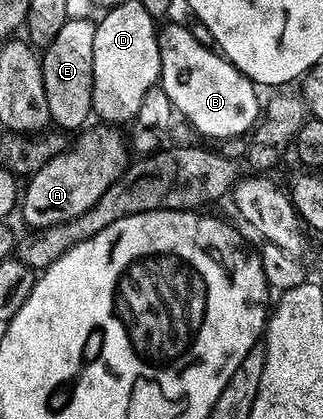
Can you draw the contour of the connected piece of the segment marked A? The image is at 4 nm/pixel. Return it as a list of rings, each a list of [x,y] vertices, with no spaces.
[[[97,125],[94,131],[89,130],[82,130],[64,155],[47,161],[43,169],[28,176],[26,183],[29,184],[26,187],[24,184],[23,194],[19,199],[19,215],[21,211],[22,217],[30,223],[30,228],[54,227],[87,213],[87,209],[91,209],[91,205],[95,205],[95,201],[99,201],[99,197],[107,193],[110,185],[125,170],[127,143],[126,140],[125,143],[121,140],[121,135],[117,132],[120,130],[109,125]]]

